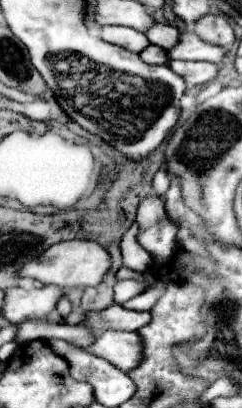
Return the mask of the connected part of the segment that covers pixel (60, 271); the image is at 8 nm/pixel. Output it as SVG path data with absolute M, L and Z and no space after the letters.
M69 240L47 248L39 258L33 258L31 262L23 262L23 266L19 268L19 276L33 278L43 284L53 284L59 288L85 288L85 286L97 286L107 274L109 266L111 266L111 258L107 250L97 242Z

